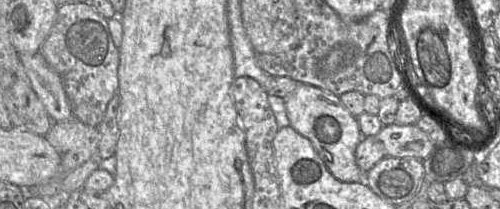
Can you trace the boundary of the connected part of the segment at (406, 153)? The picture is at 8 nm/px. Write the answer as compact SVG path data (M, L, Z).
M416 124L384 125L375 136L385 148L386 156L425 159L434 148L429 136Z

